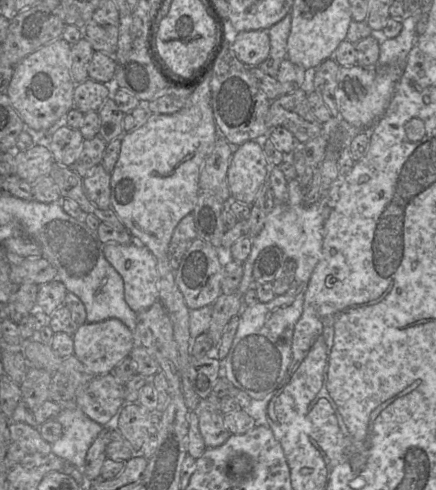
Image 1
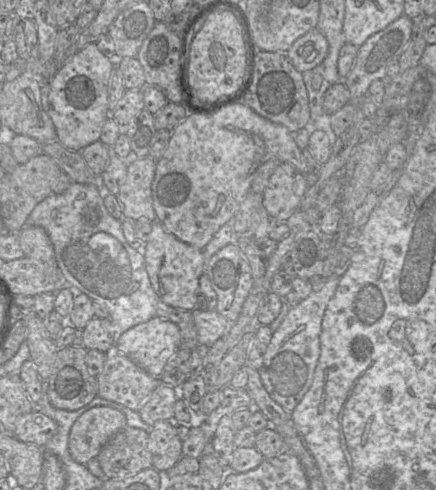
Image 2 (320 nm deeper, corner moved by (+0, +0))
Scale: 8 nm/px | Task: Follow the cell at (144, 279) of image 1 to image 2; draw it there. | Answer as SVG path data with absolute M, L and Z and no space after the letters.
M151 221L151 223L152 231L143 253L151 285L161 302L192 311L197 308L199 279L204 274L204 254L202 250L177 239L159 221Z

